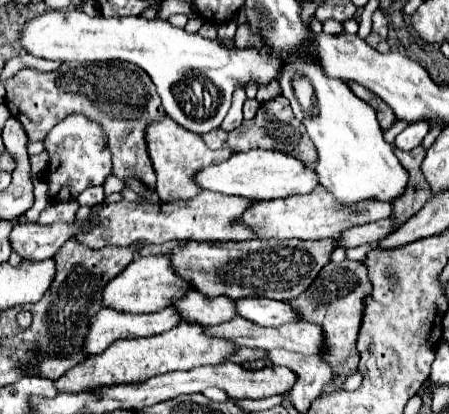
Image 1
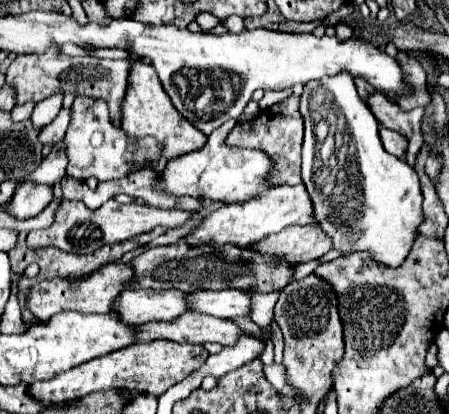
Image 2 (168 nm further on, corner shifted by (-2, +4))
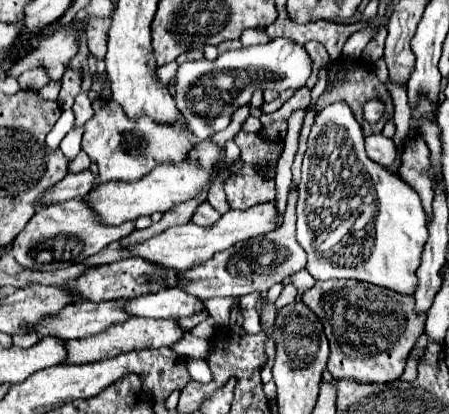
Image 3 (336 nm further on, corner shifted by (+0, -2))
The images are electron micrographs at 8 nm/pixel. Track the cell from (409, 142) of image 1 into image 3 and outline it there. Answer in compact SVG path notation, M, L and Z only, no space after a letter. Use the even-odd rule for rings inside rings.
M381 133L365 139L365 151L369 159L373 159L375 163L381 163L383 167L389 167L395 161L395 145L391 139L383 137Z

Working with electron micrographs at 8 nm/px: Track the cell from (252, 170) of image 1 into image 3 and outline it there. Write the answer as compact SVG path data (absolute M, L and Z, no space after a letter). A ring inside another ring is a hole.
M207 139L207 141L201 141L193 149L193 155L189 159L185 159L183 163L159 165L149 175L145 175L145 179L137 179L133 183L99 183L87 195L85 203L93 211L95 219L103 225L121 225L125 221L135 221L137 217L153 215L157 211L165 213L165 211L169 211L169 207L183 203L187 199L193 199L203 187L211 185L211 181L215 179L215 177L211 177L213 163L219 161L217 167L221 169L223 159L225 159L225 153Z

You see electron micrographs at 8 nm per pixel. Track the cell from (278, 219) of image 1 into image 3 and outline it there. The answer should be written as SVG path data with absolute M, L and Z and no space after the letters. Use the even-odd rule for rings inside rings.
M263 203L263 205L255 205L247 211L227 211L225 215L221 215L221 219L215 225L209 227L201 227L195 223L185 223L185 225L177 225L177 227L169 227L165 231L161 231L159 235L149 237L143 243L137 245L127 245L125 249L133 255L133 257L141 257L149 263L157 263L165 269L177 269L177 271L185 271L191 265L203 263L207 259L211 259L217 251L229 249L231 245L269 233L275 229L277 223L277 211L273 203Z

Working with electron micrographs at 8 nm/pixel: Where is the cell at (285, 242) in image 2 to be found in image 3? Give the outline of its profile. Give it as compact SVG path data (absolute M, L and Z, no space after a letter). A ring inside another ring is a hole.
M291 189L287 211L285 211L285 221L277 231L235 243L233 247L213 255L213 259L209 259L209 263L201 263L199 267L189 267L183 273L177 273L177 281L173 287L181 289L197 299L243 297L253 291L265 293L275 283L281 283L285 277L301 271L305 267L305 251L299 247L299 243L295 239L295 217L297 217L295 203L297 203L297 191Z

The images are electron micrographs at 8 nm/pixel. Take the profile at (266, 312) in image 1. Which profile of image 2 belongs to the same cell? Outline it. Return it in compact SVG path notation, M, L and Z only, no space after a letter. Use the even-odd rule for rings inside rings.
M237 289L195 291L189 295L189 303L197 313L207 313L223 319L251 315L251 295Z

